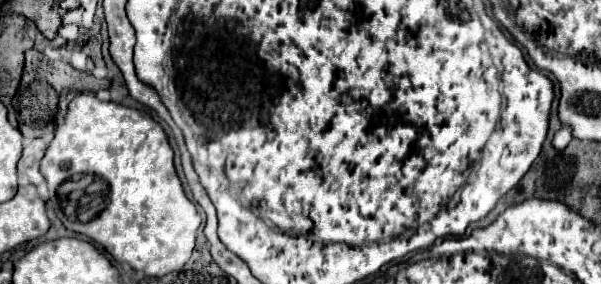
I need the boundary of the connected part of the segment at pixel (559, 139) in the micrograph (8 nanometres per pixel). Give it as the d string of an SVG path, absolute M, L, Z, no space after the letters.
M564 125L560 131L556 131L552 145L554 145L556 149L564 149L564 147L570 143L570 139L572 139L572 129L570 129L568 125Z

